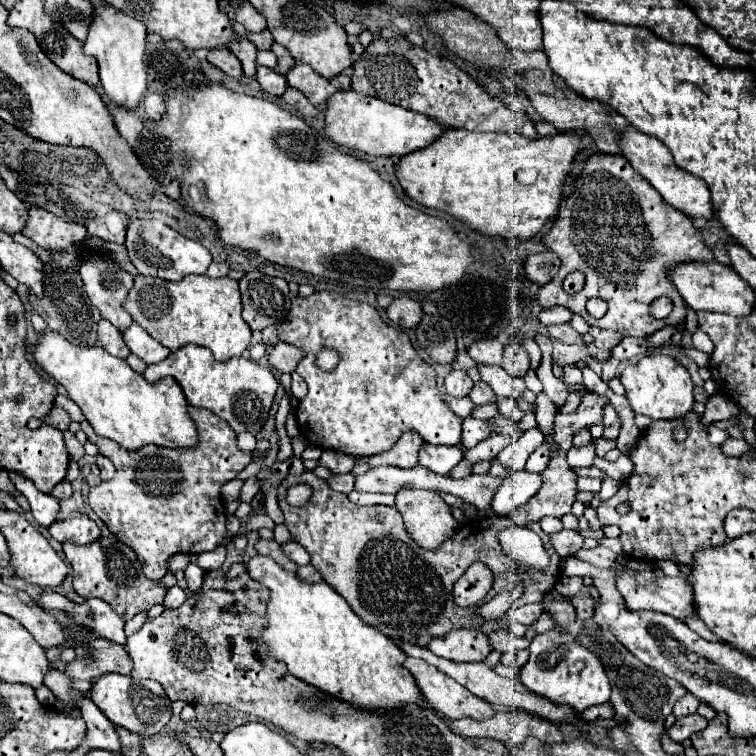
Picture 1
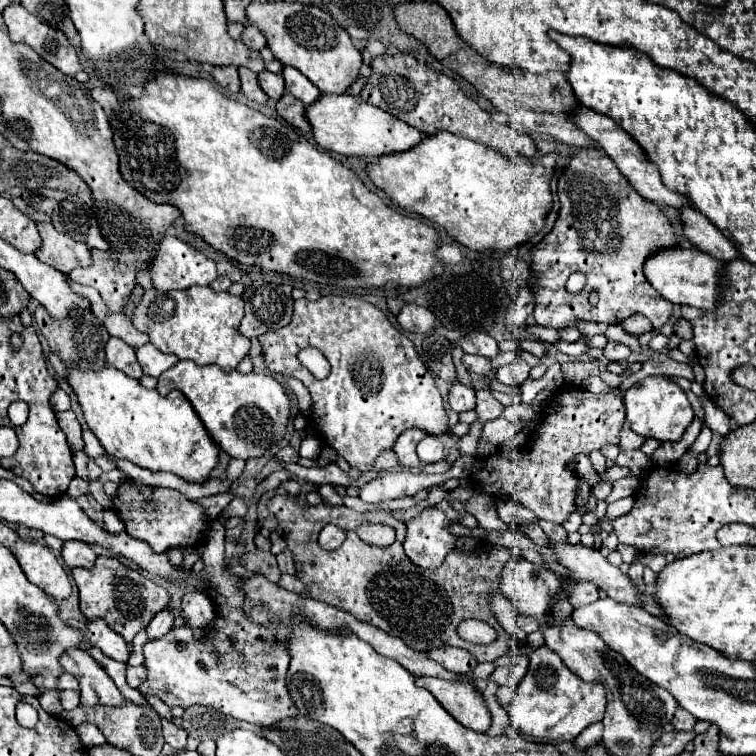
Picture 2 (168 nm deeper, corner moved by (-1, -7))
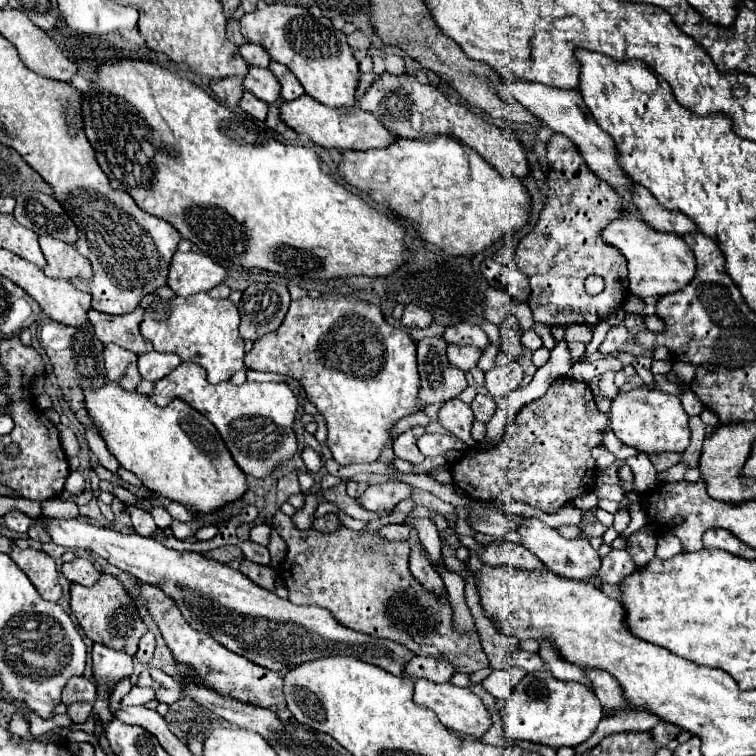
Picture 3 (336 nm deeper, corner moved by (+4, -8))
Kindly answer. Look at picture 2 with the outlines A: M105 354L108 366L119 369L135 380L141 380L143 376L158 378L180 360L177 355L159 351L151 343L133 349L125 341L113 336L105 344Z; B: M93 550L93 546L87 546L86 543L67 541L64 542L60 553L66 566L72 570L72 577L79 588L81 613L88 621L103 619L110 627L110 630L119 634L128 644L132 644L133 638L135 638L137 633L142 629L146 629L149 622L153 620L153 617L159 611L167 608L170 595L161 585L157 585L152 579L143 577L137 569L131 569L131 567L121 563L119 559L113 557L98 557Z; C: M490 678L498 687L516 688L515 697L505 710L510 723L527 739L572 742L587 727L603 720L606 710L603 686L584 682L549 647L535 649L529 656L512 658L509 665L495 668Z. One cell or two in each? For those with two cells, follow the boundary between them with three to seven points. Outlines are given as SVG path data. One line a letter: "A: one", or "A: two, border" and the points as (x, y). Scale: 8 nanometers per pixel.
A: two, border (136, 349), (136, 360), (144, 375)
B: two, border (97, 556), (90, 568), (75, 567), (71, 569)
C: two, border (528, 656), (526, 673), (518, 681), (516, 687)

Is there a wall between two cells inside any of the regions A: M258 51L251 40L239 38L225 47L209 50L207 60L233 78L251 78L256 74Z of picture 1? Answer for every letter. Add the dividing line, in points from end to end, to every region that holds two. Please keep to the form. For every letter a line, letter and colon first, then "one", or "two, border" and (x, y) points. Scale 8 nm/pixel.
A: two, border (225, 46), (240, 62), (244, 75)

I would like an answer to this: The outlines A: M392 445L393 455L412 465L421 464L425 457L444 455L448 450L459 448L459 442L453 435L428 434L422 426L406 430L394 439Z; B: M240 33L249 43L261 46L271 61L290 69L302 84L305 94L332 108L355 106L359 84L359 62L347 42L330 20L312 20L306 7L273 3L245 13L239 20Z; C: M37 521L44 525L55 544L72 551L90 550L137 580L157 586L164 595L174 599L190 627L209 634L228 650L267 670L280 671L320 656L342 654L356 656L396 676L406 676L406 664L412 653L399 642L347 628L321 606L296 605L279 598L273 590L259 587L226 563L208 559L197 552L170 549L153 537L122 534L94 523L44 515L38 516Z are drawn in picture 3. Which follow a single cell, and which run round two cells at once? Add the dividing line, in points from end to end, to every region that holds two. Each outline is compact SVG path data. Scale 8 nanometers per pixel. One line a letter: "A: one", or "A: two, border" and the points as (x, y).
A: two, border (425, 433), (416, 441), (417, 449), (425, 456)
B: one
C: one

